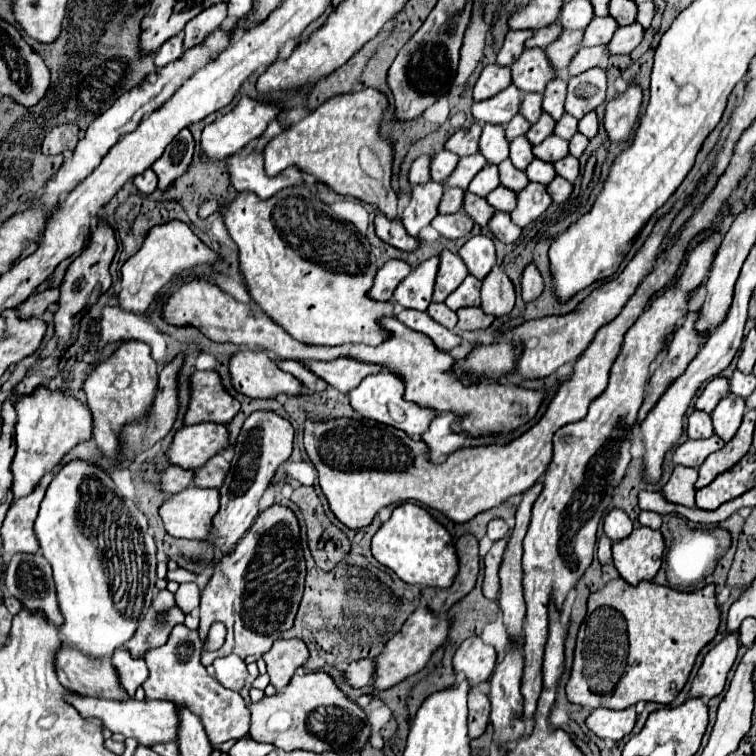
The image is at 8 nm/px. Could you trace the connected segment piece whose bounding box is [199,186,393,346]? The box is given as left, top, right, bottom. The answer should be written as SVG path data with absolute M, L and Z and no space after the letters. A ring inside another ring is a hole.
M291 186L277 192L269 200L259 200L253 192L245 192L223 206L217 198L207 198L199 206L201 220L215 212L223 214L225 228L231 240L237 244L239 270L245 278L251 300L295 340L323 346L339 346L349 342L379 346L383 338L387 338L387 332L379 330L379 318L393 316L393 304L371 302L371 298L367 298L367 290L371 288L377 266L369 258L365 238L361 238L349 222L331 218L333 212L329 206L317 200L309 188Z

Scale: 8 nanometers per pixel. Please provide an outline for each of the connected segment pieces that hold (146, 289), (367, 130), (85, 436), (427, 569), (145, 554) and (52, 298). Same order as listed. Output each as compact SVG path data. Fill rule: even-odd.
M173 220L167 224L155 226L147 234L141 250L135 256L131 256L121 268L121 292L117 296L117 304L125 312L143 314L149 308L149 304L155 300L159 288L165 286L173 276L197 264L211 264L215 260L217 260L217 254L211 248L207 248L187 224Z
M375 88L327 100L265 146L267 174L275 176L285 168L295 166L337 194L367 202L375 212L385 214L389 220L397 220L397 194L391 190L393 148L379 136L379 122L385 108L387 98Z
M35 390L31 398L21 398L15 404L17 410L17 426L15 426L15 444L17 444L17 454L13 460L13 496L23 498L31 494L31 490L39 484L43 474L51 472L79 442L91 440L91 412L87 410L85 404L81 404L77 398L67 396L61 390L49 392L45 390Z
M413 502L397 506L391 512L391 518L381 524L373 536L371 554L381 566L393 570L405 584L447 588L455 578L455 570L459 570L451 534L427 510Z
M71 462L49 484L47 494L45 494L43 502L41 502L41 510L39 510L37 522L35 522L35 534L39 538L43 556L53 566L53 578L55 578L55 586L57 586L59 608L61 608L61 612L65 616L65 624L59 630L63 634L63 638L65 638L65 644L71 646L71 648L77 648L77 650L81 650L81 652L85 652L89 656L95 656L95 658L111 656L115 648L119 648L123 642L127 642L135 634L135 626L139 624L143 604L145 604L147 596L149 596L149 602L151 602L151 588L155 588L155 580L157 580L157 576L155 576L155 568L157 568L157 562L155 562L155 540L147 532L147 518L143 516L143 512L137 508L137 504L133 500L127 500L127 498L121 496L121 492L117 490L117 486L113 484L111 476L105 470L99 470L99 466L91 466L87 462Z
M45 290L45 292L37 292L31 294L23 304L17 306L17 316L19 318L39 318L51 304L55 304L59 298L59 290Z

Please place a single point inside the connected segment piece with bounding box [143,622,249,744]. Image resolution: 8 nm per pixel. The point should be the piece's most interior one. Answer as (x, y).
(175, 673)

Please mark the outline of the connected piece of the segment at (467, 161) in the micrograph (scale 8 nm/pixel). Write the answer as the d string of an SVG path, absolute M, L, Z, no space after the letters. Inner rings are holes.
M477 152L473 156L467 156L467 158L459 158L459 164L457 168L453 170L453 174L443 182L445 188L463 188L467 190L469 182L473 180L473 176L485 166L483 162L483 156Z

